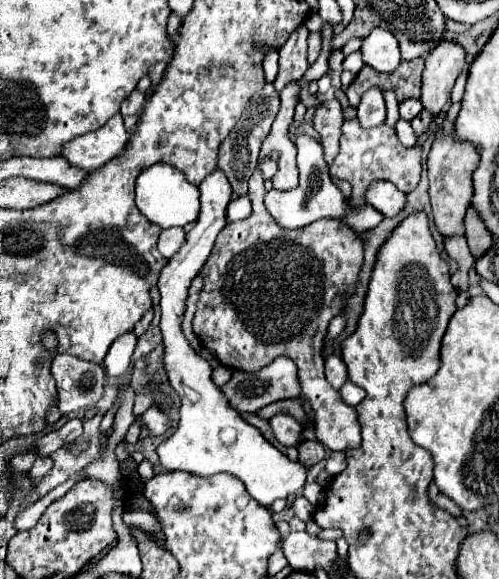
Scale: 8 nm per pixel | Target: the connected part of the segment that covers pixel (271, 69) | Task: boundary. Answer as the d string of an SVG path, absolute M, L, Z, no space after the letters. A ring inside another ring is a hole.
M269 49L269 53L263 59L263 69L265 69L265 79L267 81L273 81L275 75L277 75L277 59L279 59L277 49Z

